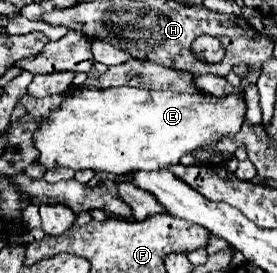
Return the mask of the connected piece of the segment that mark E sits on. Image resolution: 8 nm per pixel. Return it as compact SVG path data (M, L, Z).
M88 85L80 91L74 91L72 95L66 95L66 101L52 111L46 121L42 121L38 133L34 133L34 141L40 151L38 161L48 169L60 165L74 171L92 169L96 173L114 175L126 175L136 169L156 171L180 163L184 155L194 153L196 149L216 147L216 143L224 137L234 137L246 119L246 109L246 101L236 93L214 97L206 91L186 95L174 91L150 91L134 87L102 89L98 85Z

